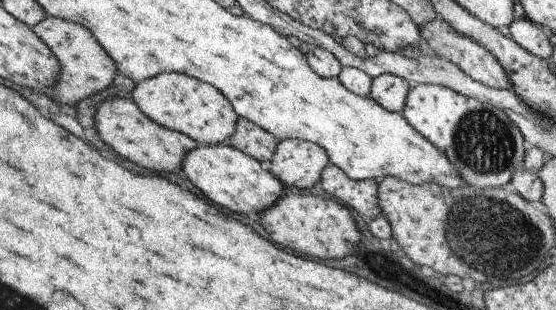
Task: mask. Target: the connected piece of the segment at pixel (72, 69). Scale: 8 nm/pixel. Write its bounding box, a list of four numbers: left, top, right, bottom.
[33,16,118,105]

